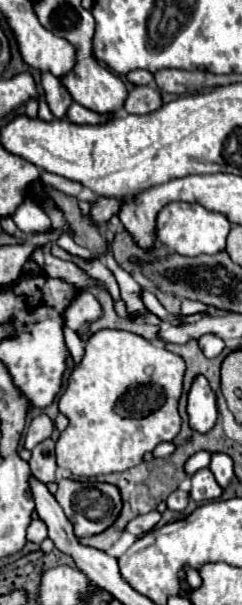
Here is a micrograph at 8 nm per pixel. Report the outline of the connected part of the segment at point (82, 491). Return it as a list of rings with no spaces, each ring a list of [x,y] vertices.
[[[61,478],[57,482],[57,502],[61,504],[61,508],[65,510],[67,518],[73,522],[75,526],[75,536],[83,538],[83,536],[95,536],[105,532],[109,526],[113,526],[113,522],[117,520],[117,516],[121,514],[121,492],[117,486],[107,484],[107,482],[77,482],[71,478]]]

